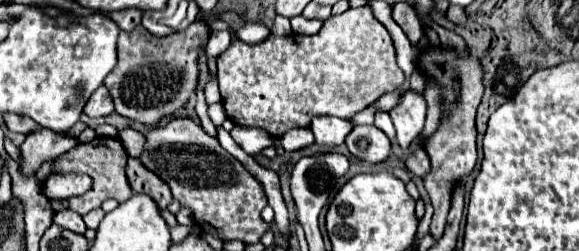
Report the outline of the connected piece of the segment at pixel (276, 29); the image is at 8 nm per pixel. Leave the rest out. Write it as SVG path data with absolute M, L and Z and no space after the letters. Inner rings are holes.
M276 16L276 24L272 26L272 34L276 34L276 36L288 36L288 34L292 34L290 20L284 18L284 16Z

